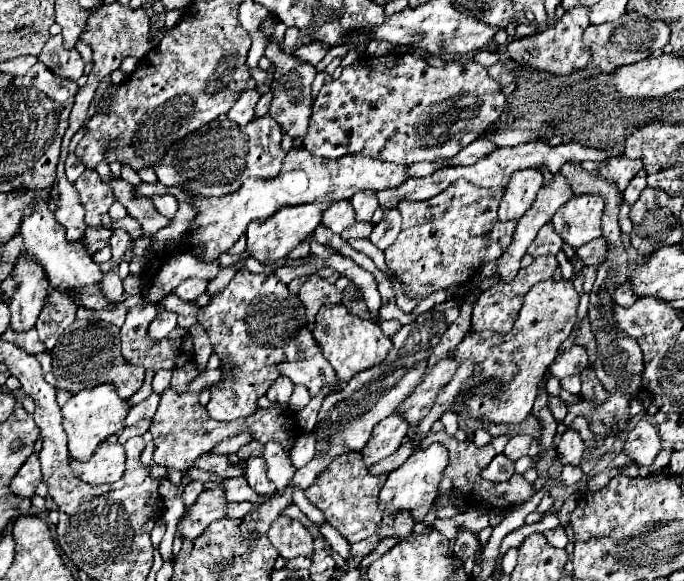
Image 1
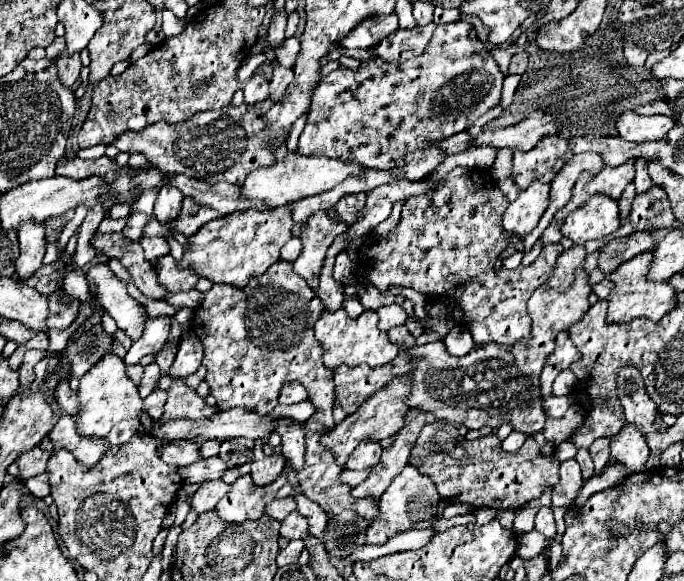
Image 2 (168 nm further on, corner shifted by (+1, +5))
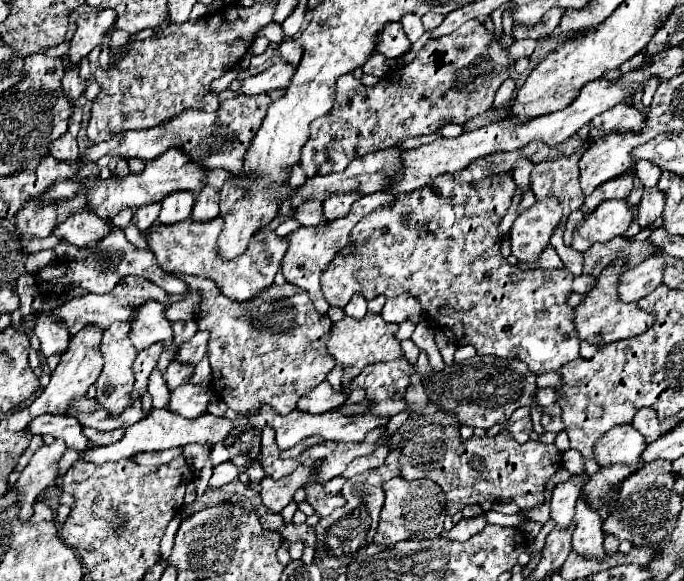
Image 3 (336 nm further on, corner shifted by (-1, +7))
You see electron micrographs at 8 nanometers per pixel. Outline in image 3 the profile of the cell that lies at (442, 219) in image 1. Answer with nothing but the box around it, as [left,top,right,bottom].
[321,136,585,374]

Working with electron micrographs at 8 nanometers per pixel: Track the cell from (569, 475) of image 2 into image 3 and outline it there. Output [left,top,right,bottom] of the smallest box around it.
[573,494,605,558]

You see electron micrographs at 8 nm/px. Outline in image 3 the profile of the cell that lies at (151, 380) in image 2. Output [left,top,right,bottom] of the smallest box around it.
[163,360,193,390]

